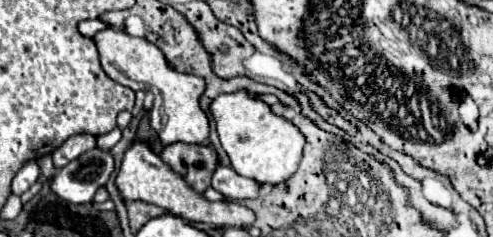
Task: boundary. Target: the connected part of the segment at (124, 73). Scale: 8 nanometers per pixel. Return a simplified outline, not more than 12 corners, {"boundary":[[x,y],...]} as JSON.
{"boundary":[[97,32],[105,74],[153,92],[163,146],[207,144],[205,82],[147,38]]}

